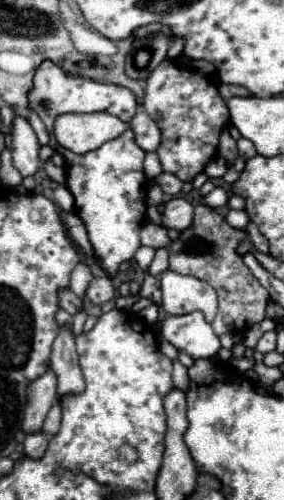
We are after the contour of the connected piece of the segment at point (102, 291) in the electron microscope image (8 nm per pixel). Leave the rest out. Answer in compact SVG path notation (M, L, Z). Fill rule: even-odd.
M102 276L102 278L92 278L92 282L88 284L88 290L86 290L86 296L92 304L98 304L102 306L104 302L112 300L114 298L114 286L112 286L112 280L108 276Z

